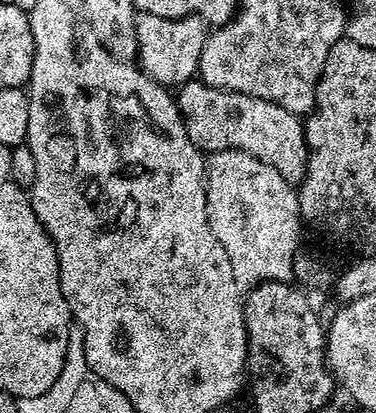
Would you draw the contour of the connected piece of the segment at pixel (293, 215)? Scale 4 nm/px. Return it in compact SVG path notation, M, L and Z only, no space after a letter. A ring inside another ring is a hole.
M234 149L208 158L205 186L209 226L223 251L227 251L227 259L231 259L238 285L292 282L303 226L298 190L267 163Z

